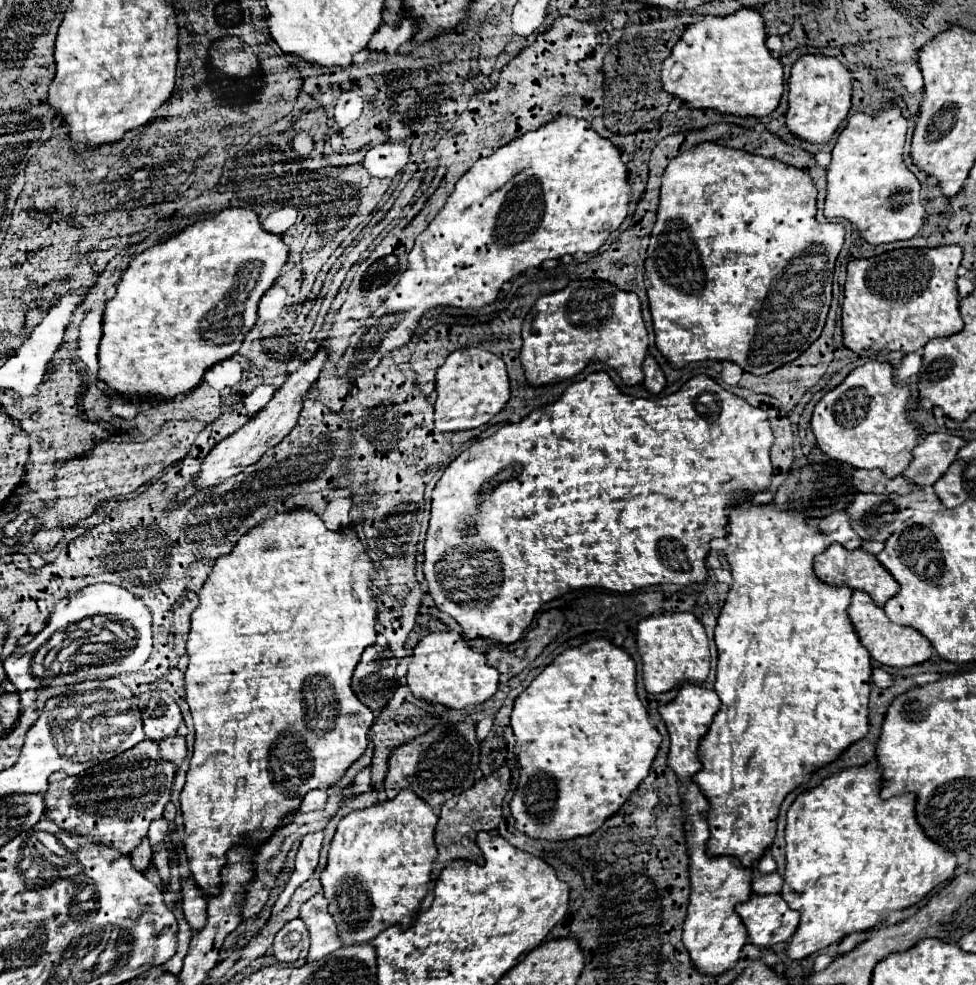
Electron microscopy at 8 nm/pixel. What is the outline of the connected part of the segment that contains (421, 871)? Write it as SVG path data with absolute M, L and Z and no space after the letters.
M403 789L395 799L375 803L363 811L351 811L339 821L329 847L327 867L321 873L321 885L343 945L367 943L391 925L411 925L419 903L429 891L431 865L437 857L437 847L433 843L437 821L437 811L429 803L423 803L411 789Z

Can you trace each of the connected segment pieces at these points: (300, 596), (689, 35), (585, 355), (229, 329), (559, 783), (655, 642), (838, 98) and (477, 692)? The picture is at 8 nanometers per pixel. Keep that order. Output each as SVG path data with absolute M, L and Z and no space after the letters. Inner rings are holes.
M291 509L287 513L279 513L263 523L255 525L247 535L235 543L229 555L221 555L215 561L213 571L209 573L205 585L199 591L199 605L191 615L191 631L187 639L187 655L189 667L185 671L185 701L189 703L189 711L195 725L195 749L191 757L191 765L187 771L187 781L181 791L181 811L185 837L183 847L189 857L189 869L193 881L209 895L219 893L219 873L225 861L225 853L239 843L239 839L247 837L251 841L265 841L273 835L275 827L281 823L281 815L287 811L297 811L301 797L317 787L329 787L345 769L363 755L369 739L369 727L375 721L375 715L369 707L365 707L351 689L353 671L361 659L361 653L375 643L375 619L377 619L377 601L373 597L373 575L377 575L375 563L363 549L361 539L357 537L357 527L349 525L341 531L331 531L325 527L323 519L311 509Z
M741 7L731 15L703 15L685 29L671 55L663 61L661 83L671 95L691 107L717 109L731 115L763 117L775 111L785 91L783 65L765 45L765 21L755 7Z
M575 279L561 291L547 293L537 299L533 309L527 315L529 321L523 323L523 347L521 347L521 363L525 375L531 385L545 385L557 383L563 379L571 379L573 375L581 373L583 367L591 359L599 359L613 367L625 385L635 385L643 381L643 359L647 355L647 331L641 317L641 303L639 297L631 291L623 291L609 281L601 279Z
M227 207L227 209L219 211L217 215L205 219L205 221L197 221L197 223L185 227L181 233L169 237L167 241L157 243L157 245L145 249L141 255L137 255L131 261L131 265L127 267L127 271L123 273L121 283L117 285L117 293L111 301L107 301L107 307L103 313L103 337L101 337L101 345L99 345L99 379L109 385L107 393L109 395L125 395L125 397L151 395L155 399L173 399L175 395L181 395L181 393L187 393L189 389L193 389L203 379L203 375L209 367L239 353L241 343L245 339L245 333L255 325L259 299L279 277L279 273L287 261L287 253L289 253L289 247L285 245L283 237L265 231L259 215L253 209ZM231 275L255 275L255 279L231 279ZM219 303L223 303L223 307L227 307L227 303L231 303L231 307L235 307L235 303L243 303L243 307L247 307L247 311L211 311L211 307L219 307Z
M597 637L579 647L565 649L515 699L511 727L517 741L519 785L509 807L521 833L547 841L567 841L577 835L591 835L607 817L617 813L647 777L661 745L661 735L649 723L647 709L637 697L635 673L635 661L623 647Z
M693 613L649 615L637 625L637 647L643 661L643 681L649 693L663 693L679 683L705 681L711 667L703 623Z
M803 55L791 69L789 77L789 109L787 127L799 139L811 143L827 143L847 117L851 107L851 71L837 59L827 55Z
M435 631L425 635L413 649L413 661L405 679L415 697L429 703L441 703L451 709L465 709L467 705L479 705L495 695L499 671L489 667L485 653L469 647L459 633Z

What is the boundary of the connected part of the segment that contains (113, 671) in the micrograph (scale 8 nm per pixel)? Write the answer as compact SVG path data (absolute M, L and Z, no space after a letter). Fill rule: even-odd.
M95 583L89 585L85 589L79 589L75 593L71 593L69 597L65 597L63 603L55 605L55 611L51 611L51 617L47 621L47 625L43 627L41 633L37 633L25 647L17 647L5 661L5 673L7 679L17 687L19 693L27 691L27 689L41 689L41 687L49 687L49 685L65 685L71 681L75 681L75 677L99 677L99 675L117 675L117 673L125 673L125 671L135 671L139 669L149 653L151 653L151 615L147 611L147 607L143 605L141 599L137 599L133 593L129 593L123 587L111 585L111 583ZM89 619L91 625L89 627L81 627L79 621Z

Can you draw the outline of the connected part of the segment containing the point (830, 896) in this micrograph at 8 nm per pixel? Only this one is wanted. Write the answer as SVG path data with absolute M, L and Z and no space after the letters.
M865 763L829 775L817 787L799 793L791 803L785 827L787 869L781 889L787 905L801 913L799 927L787 947L791 959L803 959L845 935L879 925L891 911L919 903L933 887L953 875L957 855L943 851L939 843L931 843L931 839L919 831L919 821L915 819L915 795L909 793L881 799L879 789L881 767L877 763Z

